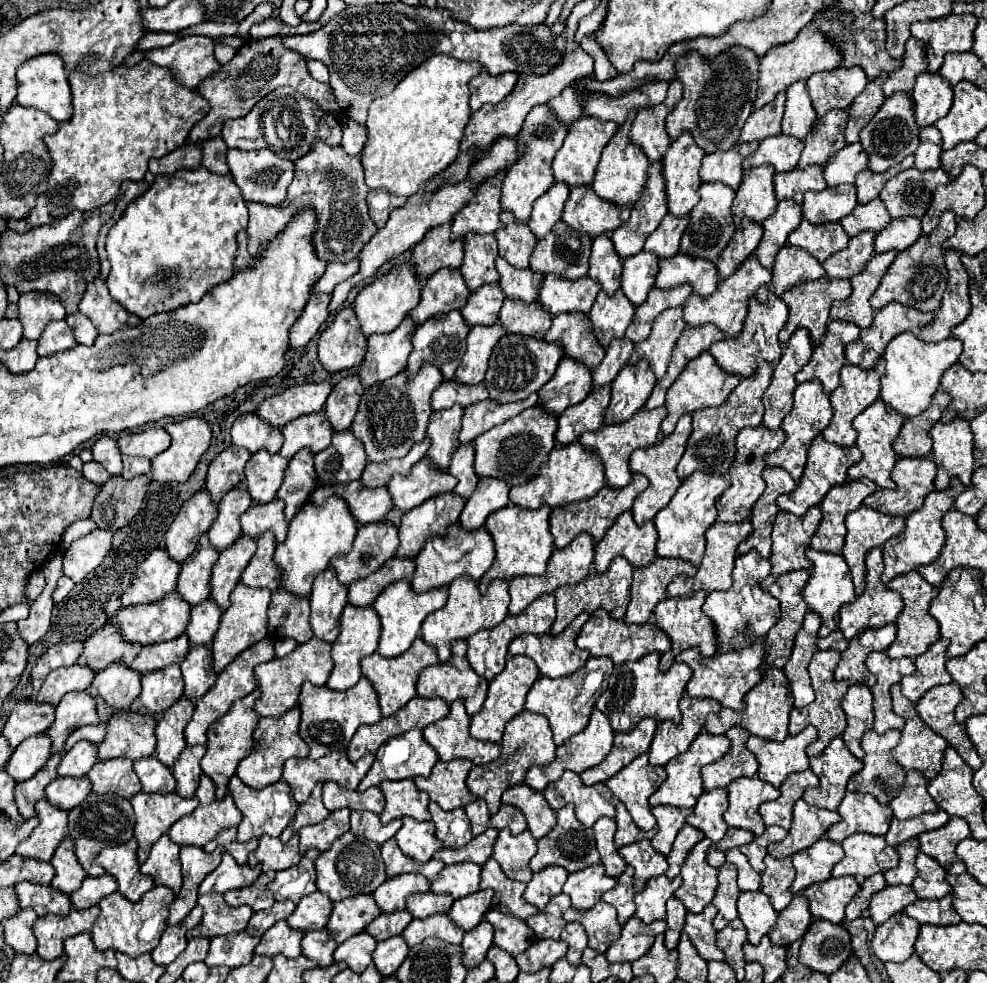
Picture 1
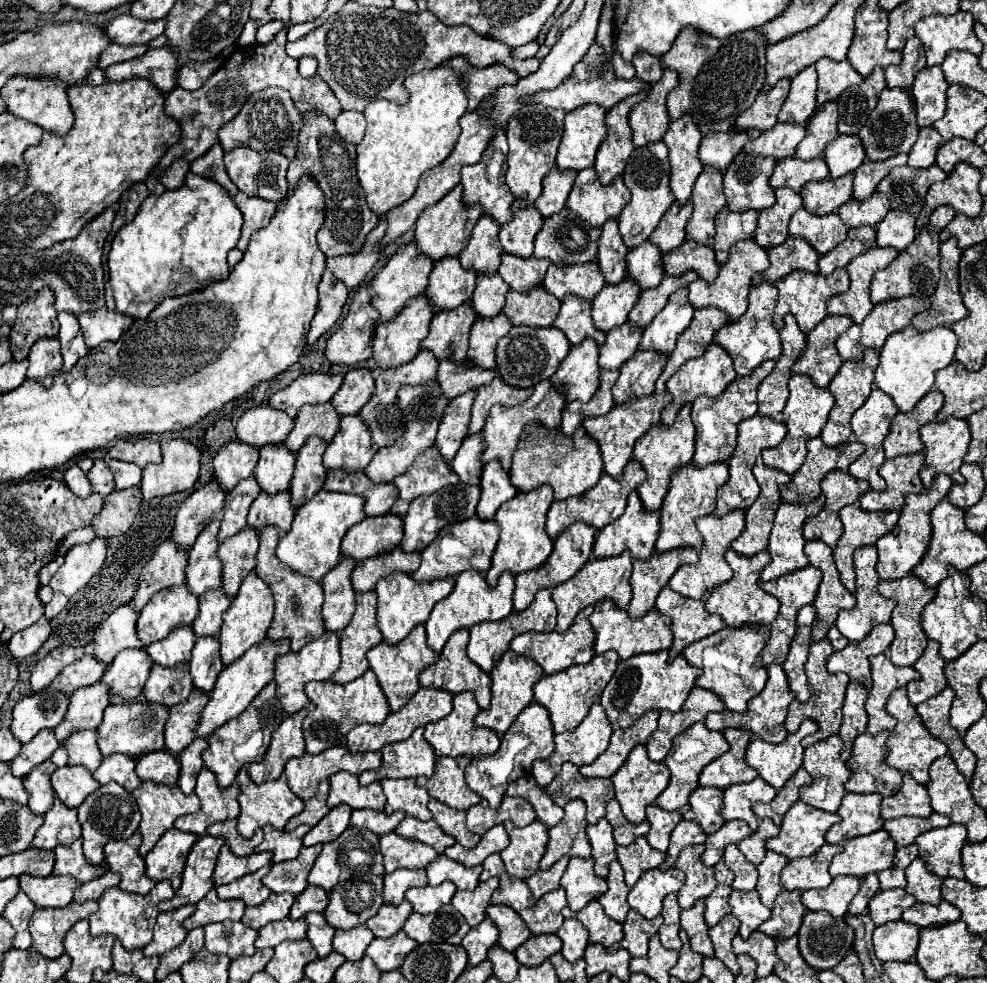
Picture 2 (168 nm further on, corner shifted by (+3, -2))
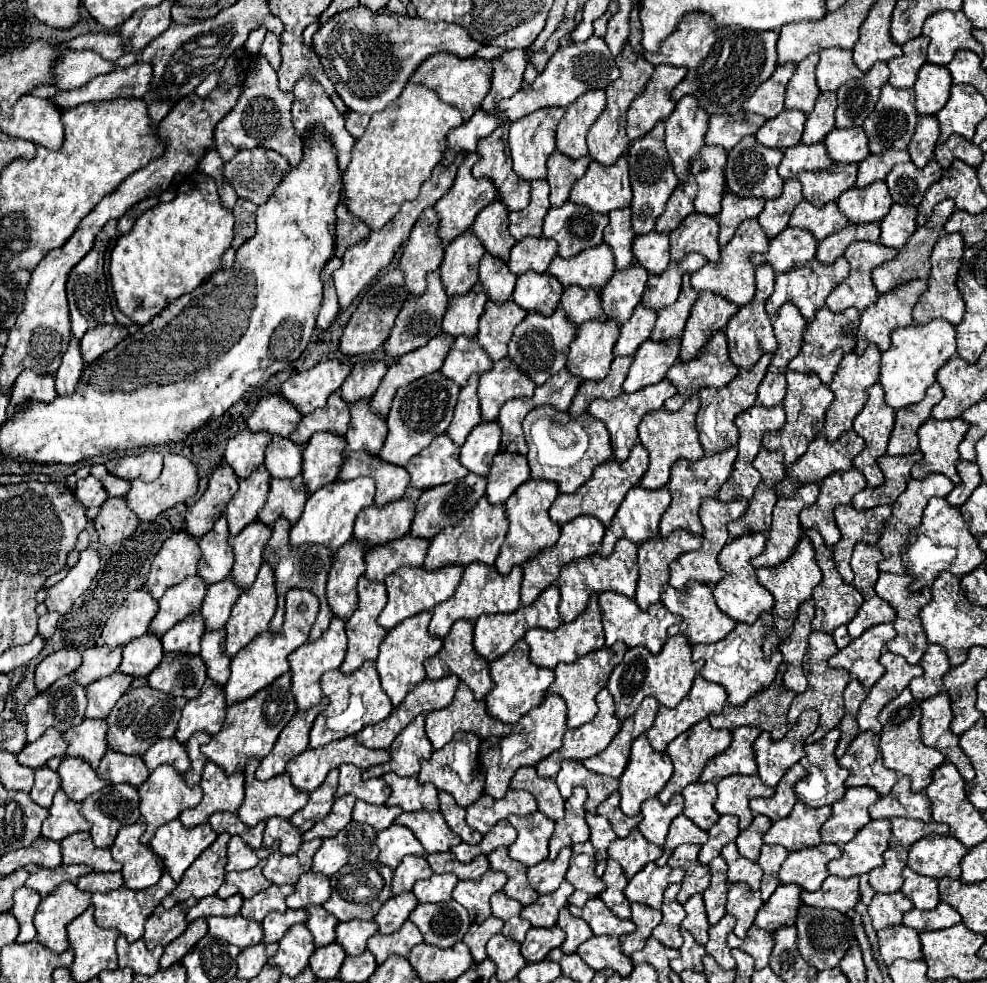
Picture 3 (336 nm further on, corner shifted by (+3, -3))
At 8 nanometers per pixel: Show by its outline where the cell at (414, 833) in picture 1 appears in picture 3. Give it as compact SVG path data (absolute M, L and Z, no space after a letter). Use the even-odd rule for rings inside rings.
M425 811L401 813L395 819L395 823L409 827L415 833L415 837L421 841L427 853L449 851L453 845L461 843L461 837L447 827L439 811L437 813L425 813Z

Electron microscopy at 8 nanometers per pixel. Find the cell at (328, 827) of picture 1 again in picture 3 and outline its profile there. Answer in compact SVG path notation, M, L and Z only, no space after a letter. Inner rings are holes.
M343 795L343 797L335 799L331 813L323 821L315 823L315 827L305 831L303 833L303 841L311 841L315 837L321 837L321 839L335 837L351 821L353 805L355 805L355 797L353 795Z

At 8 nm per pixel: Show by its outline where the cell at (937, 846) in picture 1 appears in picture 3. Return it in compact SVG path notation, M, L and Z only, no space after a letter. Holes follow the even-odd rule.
M929 835L909 849L907 867L919 875L943 879L961 877L961 859L967 853L963 843L951 835Z

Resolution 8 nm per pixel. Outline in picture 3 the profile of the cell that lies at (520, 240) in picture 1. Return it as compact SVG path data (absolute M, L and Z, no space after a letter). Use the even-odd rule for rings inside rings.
M547 181L531 183L531 201L527 209L509 215L509 233L513 239L521 241L525 237L541 237L543 217L549 209L549 187Z

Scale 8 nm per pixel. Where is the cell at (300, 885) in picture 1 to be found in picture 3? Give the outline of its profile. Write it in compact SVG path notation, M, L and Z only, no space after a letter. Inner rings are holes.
M313 839L309 843L303 843L295 855L281 855L279 851L273 851L267 859L267 865L263 869L263 875L273 885L295 885L303 873L311 869L311 859L315 851L321 847L321 839Z

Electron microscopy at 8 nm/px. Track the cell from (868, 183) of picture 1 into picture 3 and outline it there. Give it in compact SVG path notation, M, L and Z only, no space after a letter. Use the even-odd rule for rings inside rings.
M889 149L889 151L883 151L881 155L865 157L859 163L859 175L857 175L855 187L867 187L875 181L883 181L887 177L887 173L897 163L905 163L905 161L909 161L909 153L907 151L897 151L897 149Z

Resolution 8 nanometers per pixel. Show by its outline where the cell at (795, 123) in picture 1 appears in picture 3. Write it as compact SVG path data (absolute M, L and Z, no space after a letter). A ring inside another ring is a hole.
M809 55L797 65L797 71L789 79L789 85L787 85L785 109L799 109L805 115L813 111L813 105L819 95L819 87L815 81L817 61L819 61L819 55Z

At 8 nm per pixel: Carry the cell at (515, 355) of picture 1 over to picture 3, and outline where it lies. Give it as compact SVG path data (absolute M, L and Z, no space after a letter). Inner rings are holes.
M557 307L555 315L543 317L539 313L529 313L513 331L513 337L509 341L509 361L519 367L525 375L529 375L535 385L543 385L551 375L559 373L565 367L567 355L569 355L569 345L575 339L575 325L569 323L563 315L563 309Z

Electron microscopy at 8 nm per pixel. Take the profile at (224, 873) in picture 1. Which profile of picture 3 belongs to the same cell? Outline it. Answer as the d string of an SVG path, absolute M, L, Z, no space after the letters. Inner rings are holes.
M237 835L231 837L229 845L227 845L227 865L225 865L225 873L231 871L245 871L255 867L261 859L267 859L271 853L271 849L251 849L249 845L245 845Z

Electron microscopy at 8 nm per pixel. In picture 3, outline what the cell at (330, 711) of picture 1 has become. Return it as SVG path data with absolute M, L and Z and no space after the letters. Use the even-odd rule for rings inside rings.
M365 661L363 667L351 675L345 675L341 671L327 671L321 677L321 689L323 689L323 695L329 699L329 705L325 711L319 713L319 717L313 723L313 729L309 733L311 737L309 747L323 747L335 739L353 735L367 725L387 719L389 713L393 711L393 705L387 699L387 693L381 689L375 661Z

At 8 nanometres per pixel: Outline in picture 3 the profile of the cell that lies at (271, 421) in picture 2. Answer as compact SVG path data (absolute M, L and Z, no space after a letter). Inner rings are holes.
M271 395L259 401L255 411L247 419L247 429L253 433L265 431L271 435L289 437L295 431L299 419L301 419L301 413L293 405L283 401L281 395Z

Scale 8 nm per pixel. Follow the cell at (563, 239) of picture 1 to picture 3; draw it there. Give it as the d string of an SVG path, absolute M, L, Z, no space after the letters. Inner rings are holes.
M571 201L561 207L551 207L543 221L543 237L557 241L559 255L571 259L585 249L603 243L603 229L607 225L607 215L593 213L583 205Z

